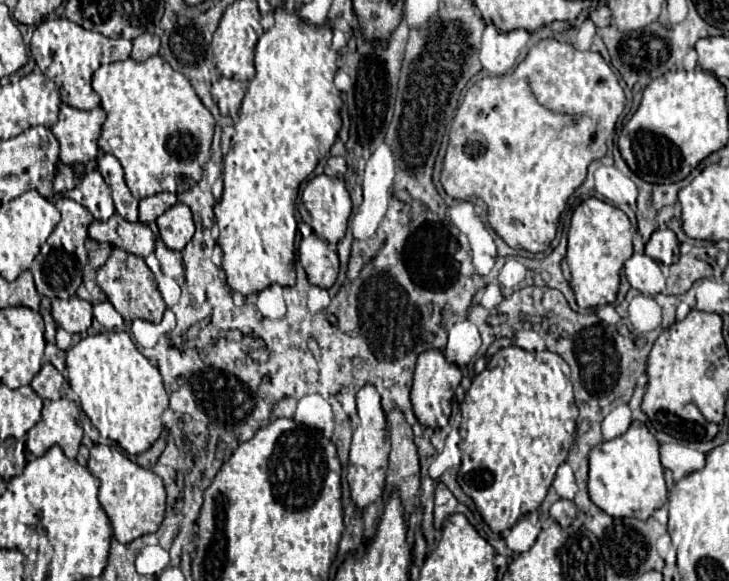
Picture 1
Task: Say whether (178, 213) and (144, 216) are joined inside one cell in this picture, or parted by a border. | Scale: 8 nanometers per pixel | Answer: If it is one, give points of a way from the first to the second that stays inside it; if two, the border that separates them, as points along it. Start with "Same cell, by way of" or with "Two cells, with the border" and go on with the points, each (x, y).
Two cells, with the border (156, 221), (165, 210), (169, 210), (179, 200)

